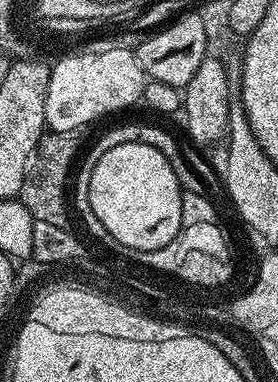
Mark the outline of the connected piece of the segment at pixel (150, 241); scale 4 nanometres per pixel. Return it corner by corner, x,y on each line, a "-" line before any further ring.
126,142
117,144
117,148
109,148
109,152
105,152
101,160
97,160
89,181
89,203
94,215
114,239
135,250
163,249
178,237
185,222
183,198
185,199
185,191
179,185
169,160
165,160
165,156
157,152
157,148
144,142

